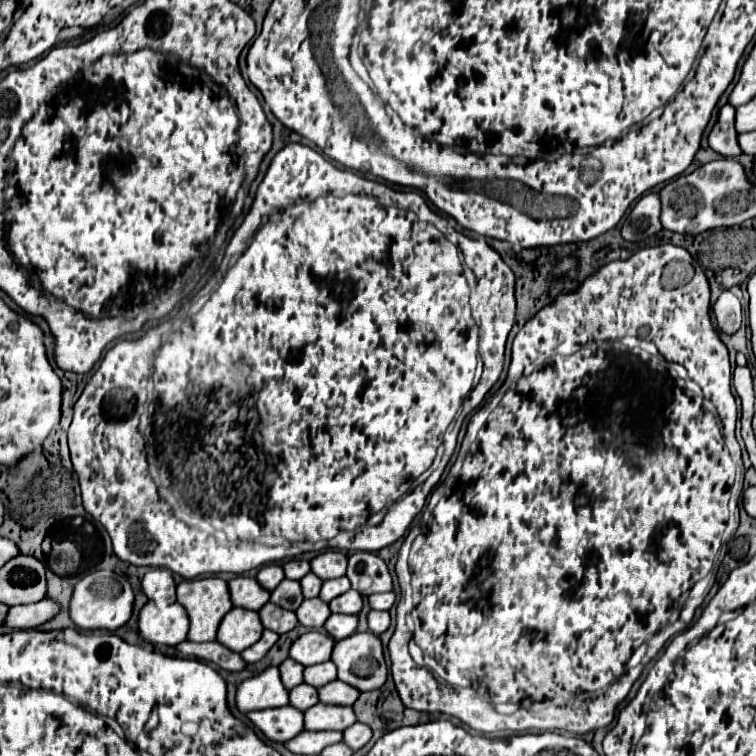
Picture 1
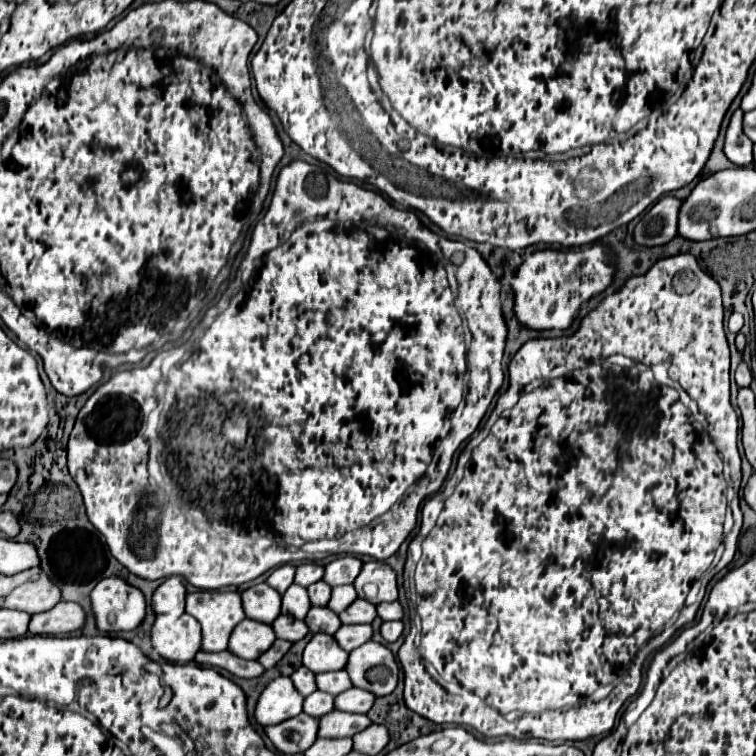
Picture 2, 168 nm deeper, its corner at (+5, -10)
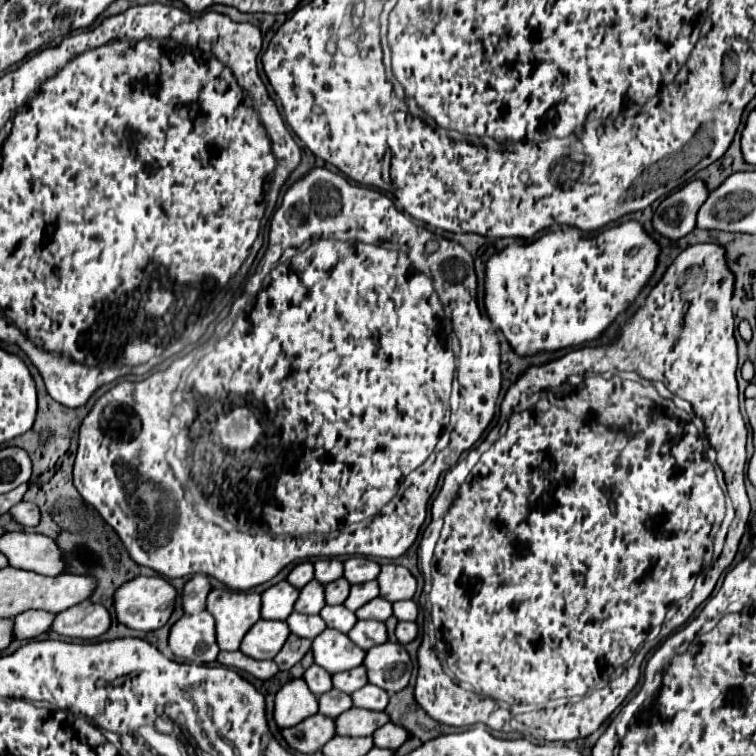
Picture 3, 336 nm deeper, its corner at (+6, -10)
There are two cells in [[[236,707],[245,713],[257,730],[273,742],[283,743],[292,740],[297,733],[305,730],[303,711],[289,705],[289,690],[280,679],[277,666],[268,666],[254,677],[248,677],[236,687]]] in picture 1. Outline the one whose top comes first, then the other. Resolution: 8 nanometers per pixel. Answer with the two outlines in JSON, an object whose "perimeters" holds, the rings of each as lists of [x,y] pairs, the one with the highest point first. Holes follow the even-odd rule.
{"perimeters":[[[[268,666],[236,687],[236,707],[241,713],[289,705],[289,690],[280,679],[277,666]]],[[[290,705],[252,711],[245,715],[257,730],[273,742],[283,743],[292,740],[297,733],[305,730],[303,711]]]]}

